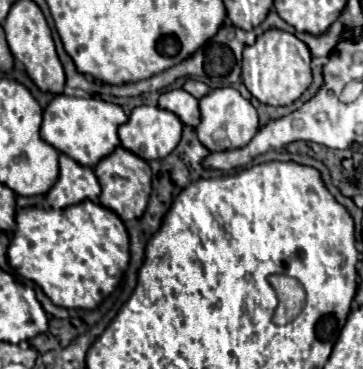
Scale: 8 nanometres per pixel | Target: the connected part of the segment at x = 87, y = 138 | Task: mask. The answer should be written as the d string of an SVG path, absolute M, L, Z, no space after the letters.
M56 94L44 110L44 122L40 134L58 152L64 152L66 156L74 158L78 164L94 168L104 156L108 156L120 144L118 126L124 124L126 120L128 116L118 104L92 96L76 98L76 96Z

